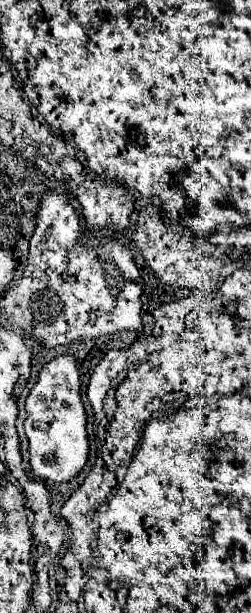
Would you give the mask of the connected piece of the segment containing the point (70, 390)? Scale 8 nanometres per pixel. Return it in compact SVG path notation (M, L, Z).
M62 354L42 366L36 386L26 398L26 436L30 452L30 468L34 476L52 482L68 482L78 476L88 460L88 438L86 438L86 410L80 398L80 374L76 358Z

